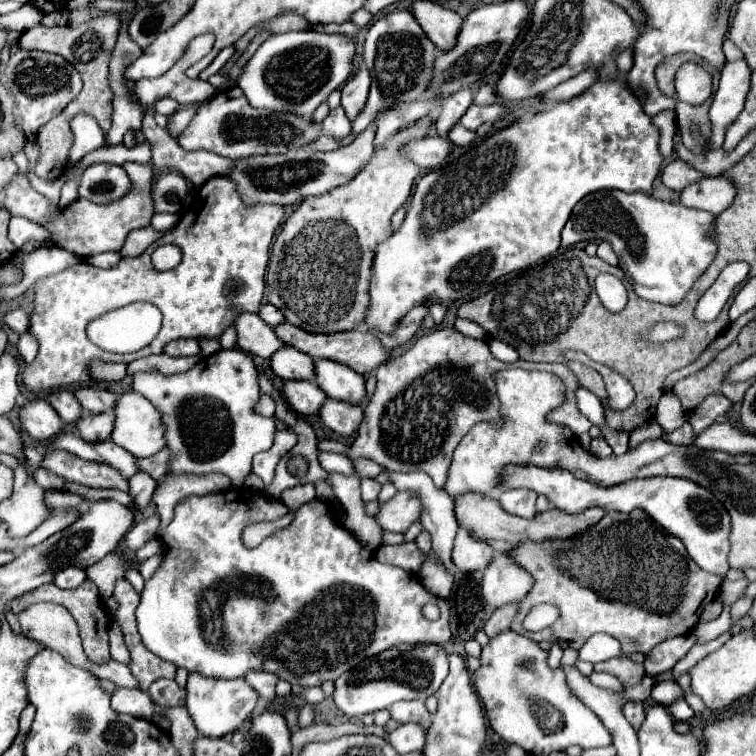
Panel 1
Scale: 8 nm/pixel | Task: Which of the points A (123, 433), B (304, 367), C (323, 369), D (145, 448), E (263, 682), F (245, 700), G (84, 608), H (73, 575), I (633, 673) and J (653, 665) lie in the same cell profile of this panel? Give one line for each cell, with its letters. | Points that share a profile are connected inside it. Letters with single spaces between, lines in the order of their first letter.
A D
B
C
E
F
G
H
I
J

